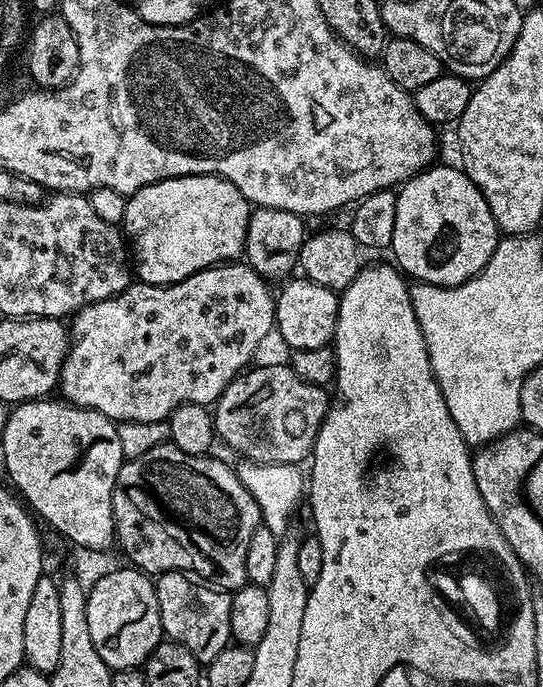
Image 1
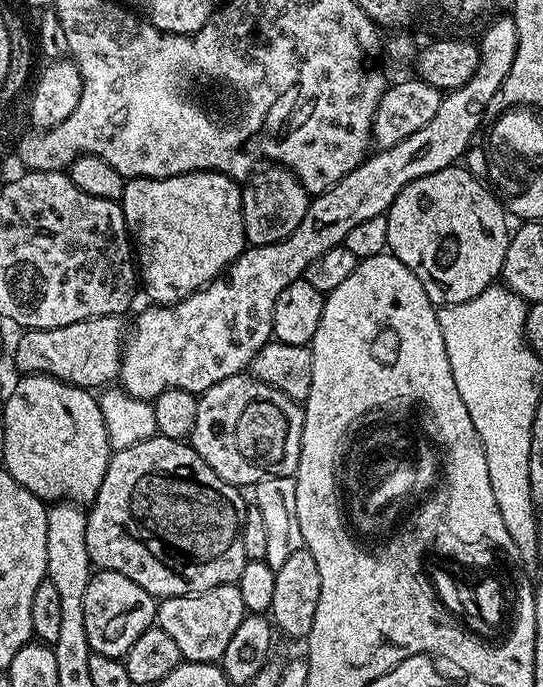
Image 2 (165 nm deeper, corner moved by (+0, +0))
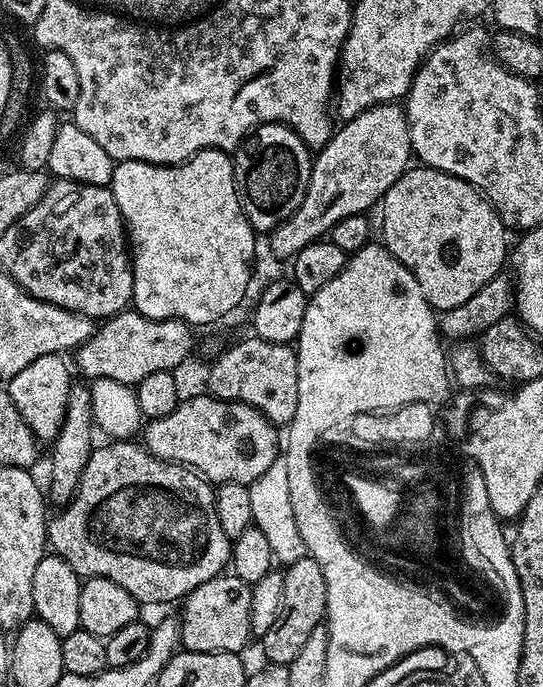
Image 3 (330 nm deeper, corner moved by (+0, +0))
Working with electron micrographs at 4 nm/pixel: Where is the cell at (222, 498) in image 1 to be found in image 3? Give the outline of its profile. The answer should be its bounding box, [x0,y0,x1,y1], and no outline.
[48,440,232,605]

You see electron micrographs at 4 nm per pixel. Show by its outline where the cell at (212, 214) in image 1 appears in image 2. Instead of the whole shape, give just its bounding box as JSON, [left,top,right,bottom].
[122,172,246,305]

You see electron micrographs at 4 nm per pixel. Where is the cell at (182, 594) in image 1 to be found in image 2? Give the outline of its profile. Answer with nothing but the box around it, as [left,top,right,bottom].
[155,584,245,664]

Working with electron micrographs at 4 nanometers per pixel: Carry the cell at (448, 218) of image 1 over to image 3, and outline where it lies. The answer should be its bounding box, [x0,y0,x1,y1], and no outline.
[382,166,510,312]

